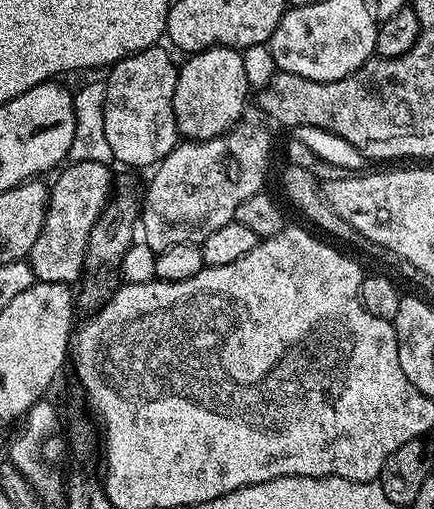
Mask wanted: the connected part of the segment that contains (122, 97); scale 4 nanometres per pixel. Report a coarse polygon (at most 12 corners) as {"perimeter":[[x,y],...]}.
{"perimeter":[[165,46],[105,76],[104,137],[126,167],[180,142],[178,67]]}

